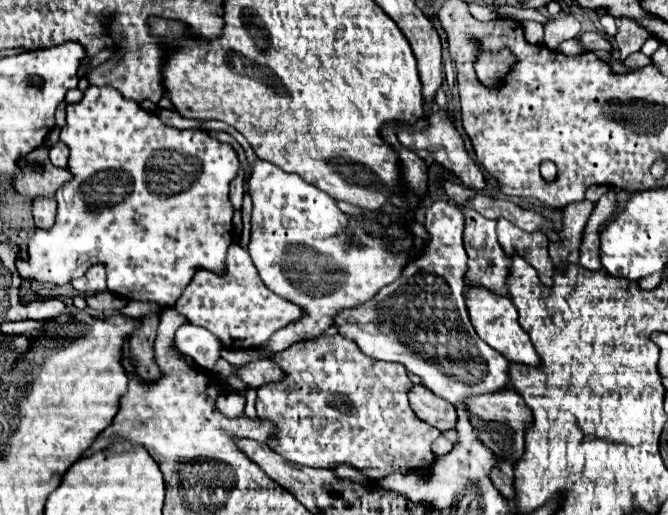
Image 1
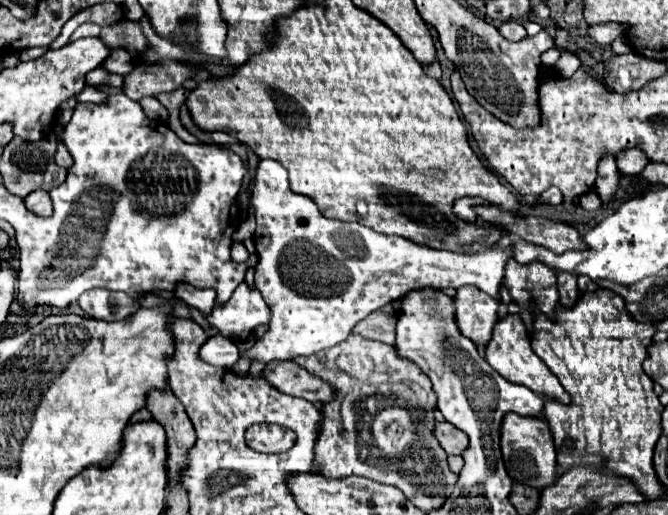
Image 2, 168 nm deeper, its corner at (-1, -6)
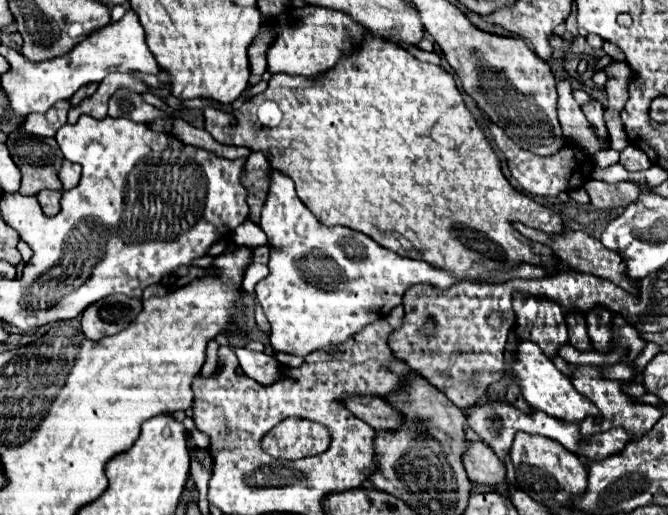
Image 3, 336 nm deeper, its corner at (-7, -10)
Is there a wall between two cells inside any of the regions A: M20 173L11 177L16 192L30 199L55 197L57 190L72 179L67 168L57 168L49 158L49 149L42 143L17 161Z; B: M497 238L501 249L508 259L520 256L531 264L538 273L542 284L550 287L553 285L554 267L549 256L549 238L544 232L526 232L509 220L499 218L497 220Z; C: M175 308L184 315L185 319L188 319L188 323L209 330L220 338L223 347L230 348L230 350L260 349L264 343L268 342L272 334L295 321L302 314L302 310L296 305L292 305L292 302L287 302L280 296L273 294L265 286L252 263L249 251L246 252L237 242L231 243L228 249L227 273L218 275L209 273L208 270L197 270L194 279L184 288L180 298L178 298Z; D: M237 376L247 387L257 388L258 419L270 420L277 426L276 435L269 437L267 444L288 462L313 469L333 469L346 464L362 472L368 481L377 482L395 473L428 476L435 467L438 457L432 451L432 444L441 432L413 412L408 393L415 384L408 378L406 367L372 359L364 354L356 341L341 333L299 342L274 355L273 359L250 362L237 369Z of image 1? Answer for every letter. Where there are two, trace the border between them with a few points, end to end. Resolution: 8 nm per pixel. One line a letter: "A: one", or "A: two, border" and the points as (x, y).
A: one
B: one
C: one
D: two, border (273, 358), (284, 373), (284, 377), (279, 381), (261, 385), (257, 389)

